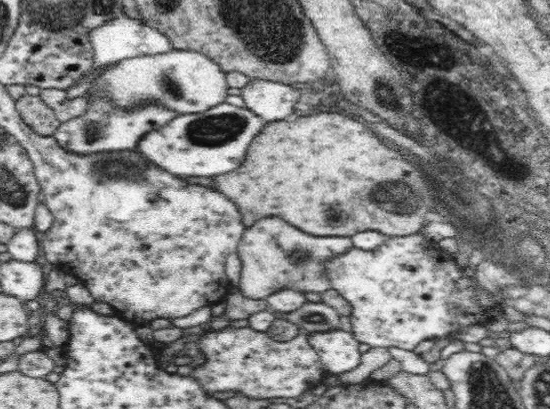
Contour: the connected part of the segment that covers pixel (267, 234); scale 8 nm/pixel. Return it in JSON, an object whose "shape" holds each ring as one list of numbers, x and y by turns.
{"shape":[[269,216,269,218,261,218,257,220,253,226,245,228,239,244,237,244,236,252,241,259,242,269,240,272,240,284,238,287,247,298,259,300,259,298,267,298,269,294,275,294,279,290,297,290,297,292,305,294,306,292,325,292,332,288,330,275,327,276,325,264,331,260,341,258,347,251,353,248,352,239,347,236,311,236,301,232,299,228,287,224,283,218,279,216]]}

